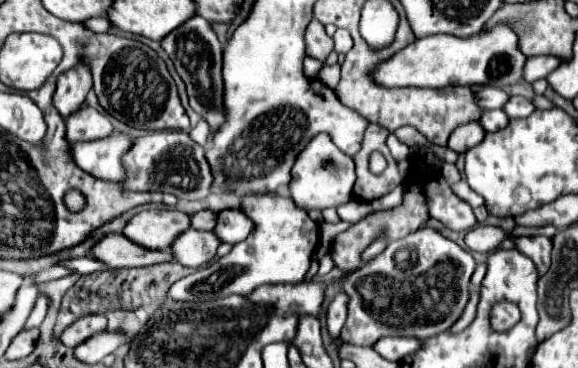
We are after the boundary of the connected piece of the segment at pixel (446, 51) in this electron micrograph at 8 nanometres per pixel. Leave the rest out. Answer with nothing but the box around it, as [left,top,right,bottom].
[372,25,526,89]

